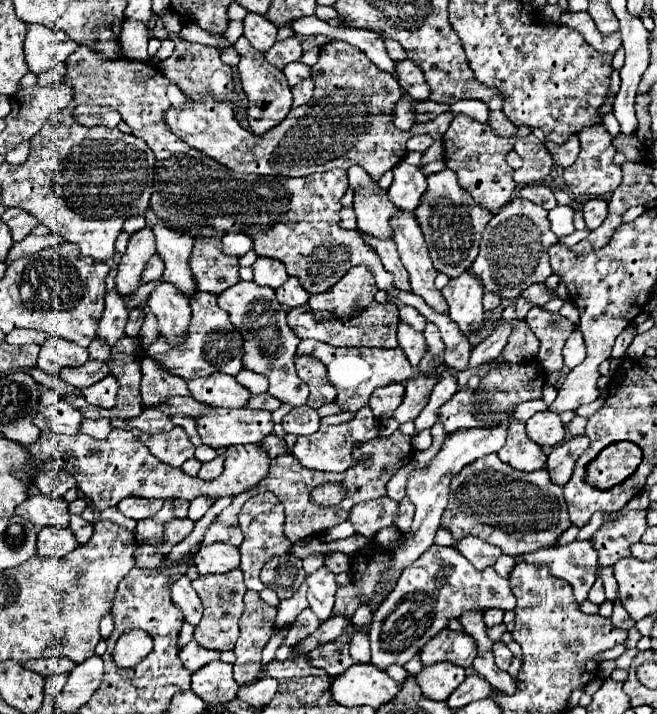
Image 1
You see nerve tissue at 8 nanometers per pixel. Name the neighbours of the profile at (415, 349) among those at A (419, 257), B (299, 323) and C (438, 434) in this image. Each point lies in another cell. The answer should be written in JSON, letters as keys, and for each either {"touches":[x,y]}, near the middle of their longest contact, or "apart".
{"A":"apart","B":{"touches":[397,333]},"C":"apart"}

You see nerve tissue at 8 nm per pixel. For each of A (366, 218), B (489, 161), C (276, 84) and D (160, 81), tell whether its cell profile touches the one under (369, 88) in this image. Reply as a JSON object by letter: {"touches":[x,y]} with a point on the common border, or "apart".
{"A":{"touches":[364,169]},"B":{"touches":[465,114]},"C":{"touches":[270,128]},"D":{"touches":[234,170]}}

